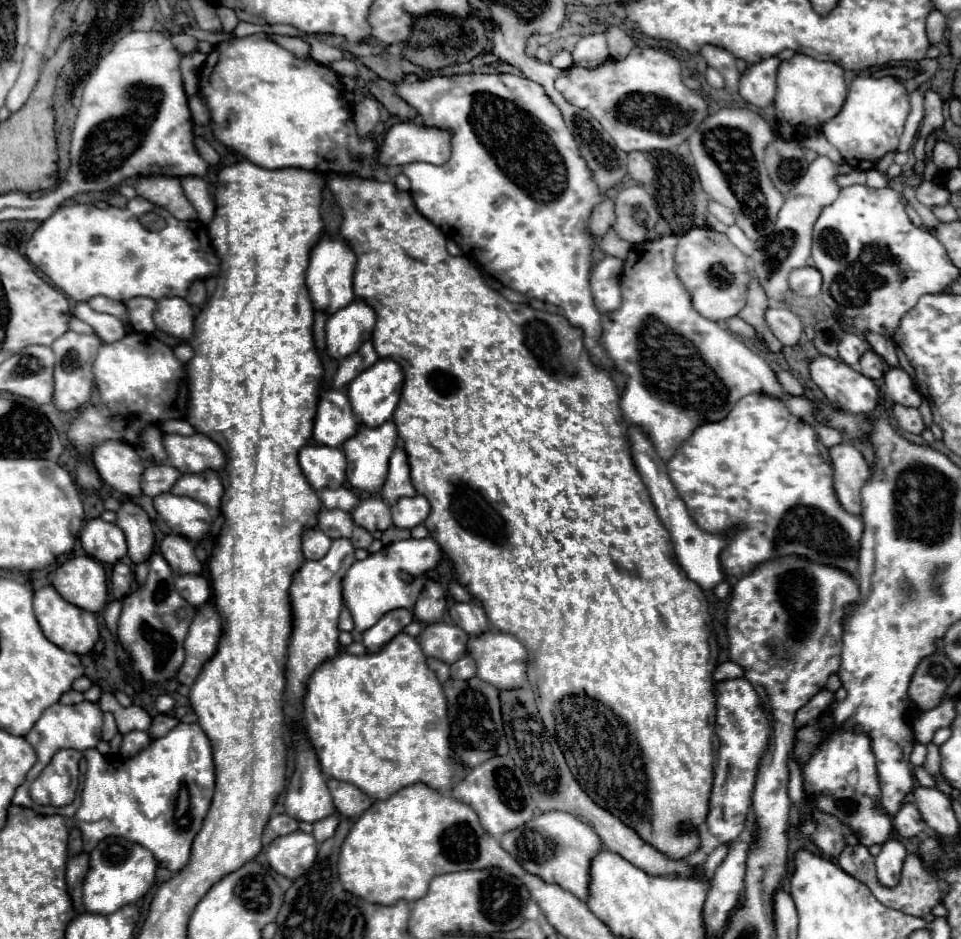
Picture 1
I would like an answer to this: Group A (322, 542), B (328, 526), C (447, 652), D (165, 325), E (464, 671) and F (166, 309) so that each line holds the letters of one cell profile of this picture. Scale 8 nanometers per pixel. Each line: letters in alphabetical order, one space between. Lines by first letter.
A
B
C
D F
E

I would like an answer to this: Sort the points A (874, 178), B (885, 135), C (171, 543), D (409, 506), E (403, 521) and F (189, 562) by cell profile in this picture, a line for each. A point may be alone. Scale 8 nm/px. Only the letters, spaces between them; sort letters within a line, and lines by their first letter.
A
B
C F
D E

